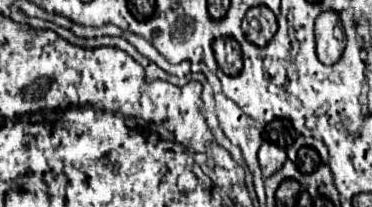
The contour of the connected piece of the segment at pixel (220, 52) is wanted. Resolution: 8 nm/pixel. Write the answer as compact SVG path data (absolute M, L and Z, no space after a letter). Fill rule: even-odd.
M219 37L213 41L213 51L215 51L215 59L219 63L219 67L227 73L227 75L237 75L243 67L243 59L241 59L241 47L233 37Z

